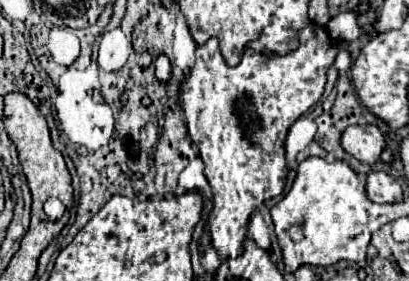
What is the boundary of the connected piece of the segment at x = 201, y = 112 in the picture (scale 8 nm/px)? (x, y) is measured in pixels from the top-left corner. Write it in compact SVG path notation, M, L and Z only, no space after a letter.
M308 22L300 32L300 46L286 54L262 54L252 50L252 60L242 60L238 66L230 68L220 52L218 40L210 38L204 46L196 48L196 62L180 86L176 104L186 116L188 134L192 144L198 146L198 154L204 162L204 174L210 182L214 194L214 218L210 218L210 236L220 258L236 258L242 254L242 242L246 238L246 224L258 206L282 194L286 186L288 166L286 166L286 136L290 126L314 106L326 84L326 70L332 66L340 44L332 42L324 26Z

